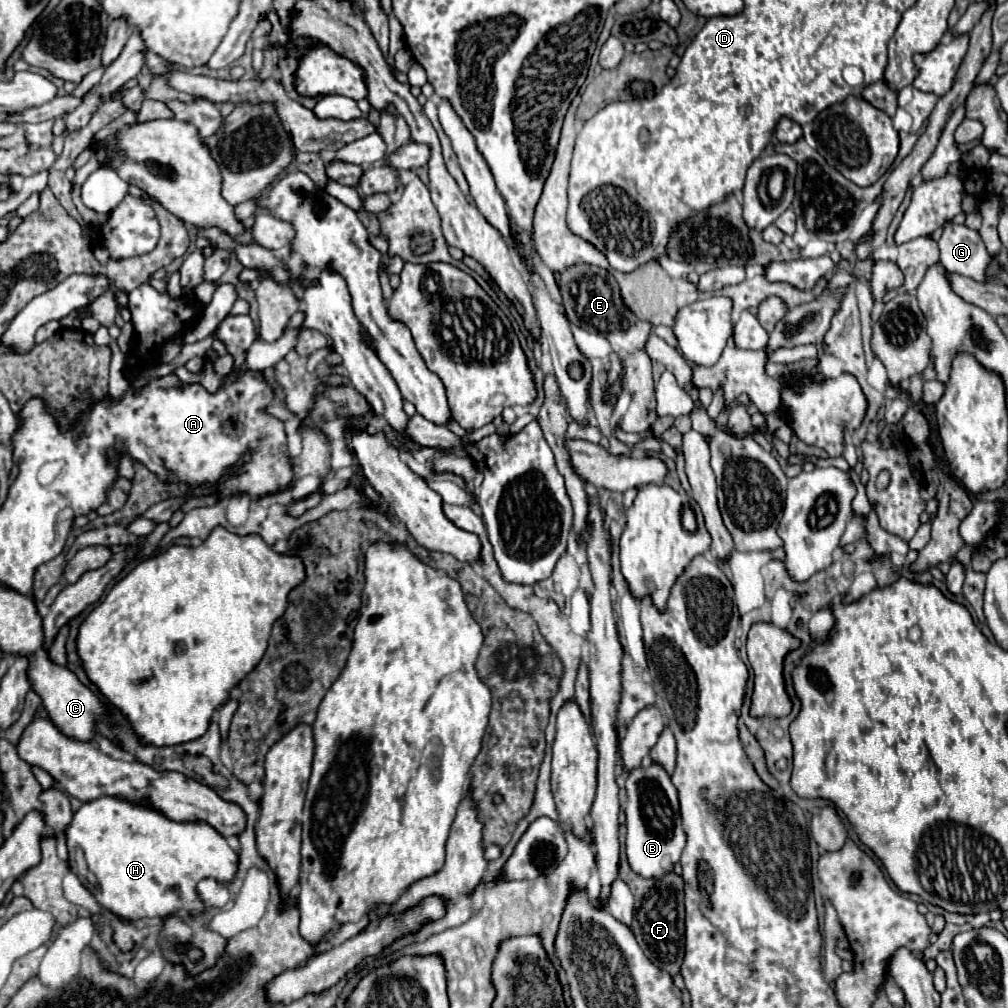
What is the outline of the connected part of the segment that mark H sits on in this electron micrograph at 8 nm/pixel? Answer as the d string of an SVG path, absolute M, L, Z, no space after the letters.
M101 797L83 803L67 825L65 839L71 871L77 875L75 845L79 845L85 853L87 869L97 879L97 885L93 885L79 875L83 885L95 895L101 907L117 917L129 917L131 921L167 917L181 909L201 913L203 903L199 903L195 893L197 881L213 877L221 883L229 883L237 873L237 853L211 825L203 821L175 823L153 809L137 807L117 797Z

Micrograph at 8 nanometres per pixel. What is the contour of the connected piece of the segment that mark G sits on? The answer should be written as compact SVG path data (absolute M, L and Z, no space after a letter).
M945 223L945 231L939 239L941 249L941 265L949 273L959 273L971 277L979 283L989 281L987 269L991 263L991 255L985 249L981 235L965 225Z

